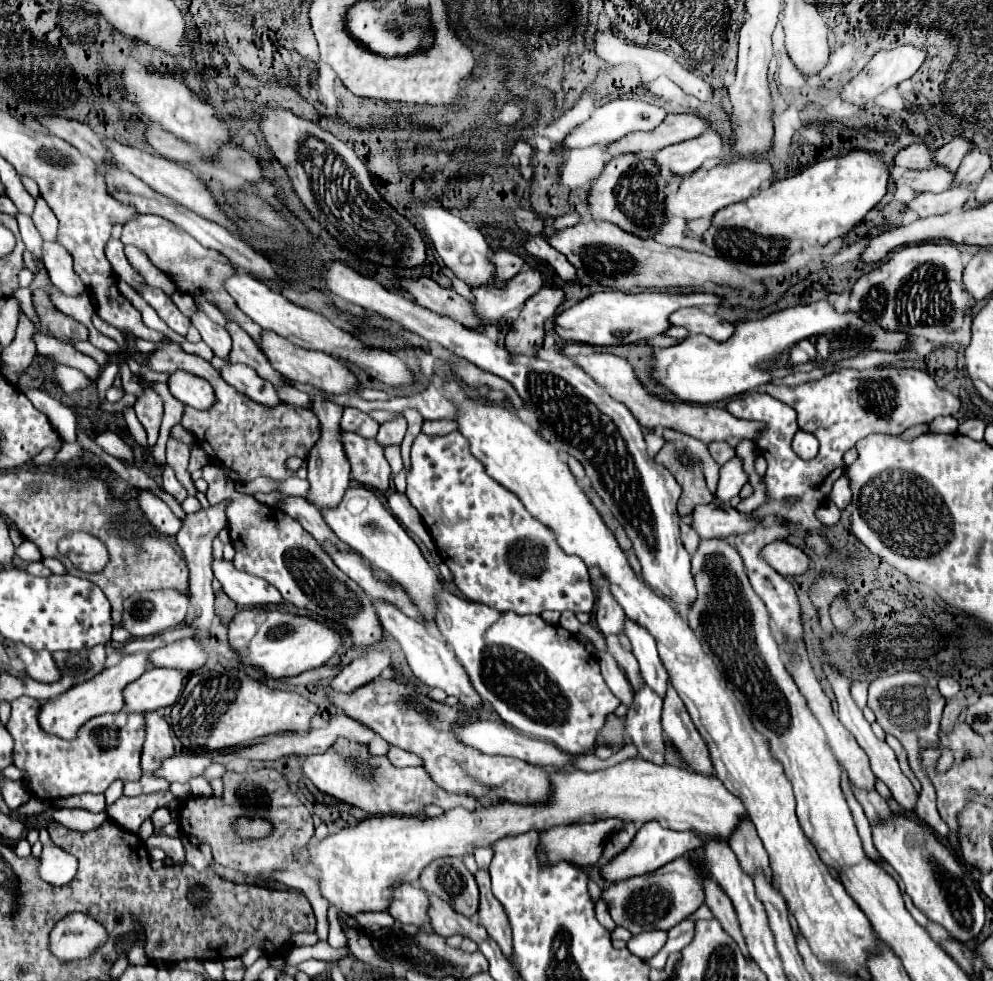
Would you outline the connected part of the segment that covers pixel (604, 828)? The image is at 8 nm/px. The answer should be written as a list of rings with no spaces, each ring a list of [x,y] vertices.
[[[607,818],[593,824],[573,822],[553,826],[547,832],[541,832],[545,856],[559,856],[559,860],[567,860],[577,866],[591,866],[601,858],[607,838],[619,832],[625,824],[625,820]]]

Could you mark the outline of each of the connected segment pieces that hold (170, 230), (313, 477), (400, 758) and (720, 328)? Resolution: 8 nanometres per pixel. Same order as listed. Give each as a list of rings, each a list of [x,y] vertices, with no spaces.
[[[137,214],[131,220],[127,220],[125,226],[123,226],[121,242],[123,244],[133,244],[133,246],[145,250],[149,260],[161,272],[171,276],[171,280],[177,284],[179,290],[183,290],[187,294],[203,292],[207,296],[207,300],[213,302],[215,306],[231,304],[231,312],[235,312],[235,320],[239,320],[239,326],[253,340],[259,340],[259,330],[261,328],[255,322],[251,322],[243,312],[239,312],[235,302],[231,300],[231,296],[227,296],[227,292],[223,292],[223,276],[231,276],[231,272],[235,272],[235,268],[231,266],[231,262],[227,258],[219,256],[219,252],[211,252],[209,248],[203,248],[195,238],[187,236],[187,232],[183,232],[181,228],[175,228],[175,224],[171,224],[169,220],[153,216],[153,214]]]
[[[313,394],[313,414],[317,414],[317,420],[321,422],[321,438],[317,440],[315,448],[311,448],[309,456],[307,456],[307,468],[309,468],[309,476],[307,480],[311,482],[311,502],[317,506],[335,506],[339,504],[339,500],[343,498],[343,492],[349,488],[351,482],[351,464],[347,460],[345,448],[343,448],[343,440],[341,440],[341,414],[343,414],[343,406],[325,400],[321,394]]]
[[[391,746],[391,750],[389,750],[387,756],[389,756],[389,760],[391,760],[395,766],[421,766],[421,764],[423,764],[415,754],[405,752],[405,750],[401,750],[401,748],[395,748],[395,746]]]
[[[681,308],[671,314],[673,326],[683,326],[689,334],[705,334],[717,342],[725,342],[735,332],[735,324],[719,318],[717,314],[707,314],[701,308]]]

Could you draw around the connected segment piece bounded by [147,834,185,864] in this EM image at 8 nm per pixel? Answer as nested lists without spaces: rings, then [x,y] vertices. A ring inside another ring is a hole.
[[[149,836],[147,846],[159,846],[165,848],[165,852],[175,860],[175,864],[185,864],[185,848],[181,838],[169,838],[169,836]]]

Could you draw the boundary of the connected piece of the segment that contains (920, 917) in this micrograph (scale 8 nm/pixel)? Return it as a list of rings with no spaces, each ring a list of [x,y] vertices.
[[[907,894],[903,896],[903,900],[905,900],[905,906],[907,906],[909,914],[911,914],[911,916],[913,916],[913,918],[915,918],[915,920],[921,924],[921,926],[925,926],[925,928],[927,928],[927,926],[931,924],[931,920],[929,920],[929,918],[927,918],[927,916],[925,916],[925,914],[919,910],[919,908],[915,908],[915,906],[913,906],[913,902],[909,900],[909,896],[907,896]]]

